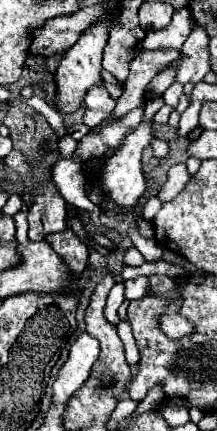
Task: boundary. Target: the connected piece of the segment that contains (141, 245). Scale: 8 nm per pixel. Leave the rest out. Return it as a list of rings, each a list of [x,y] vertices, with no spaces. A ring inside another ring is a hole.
[[[130,229],[130,239],[134,247],[146,257],[146,261],[158,261],[164,253],[164,249],[154,239],[144,239],[138,235],[138,229]]]

